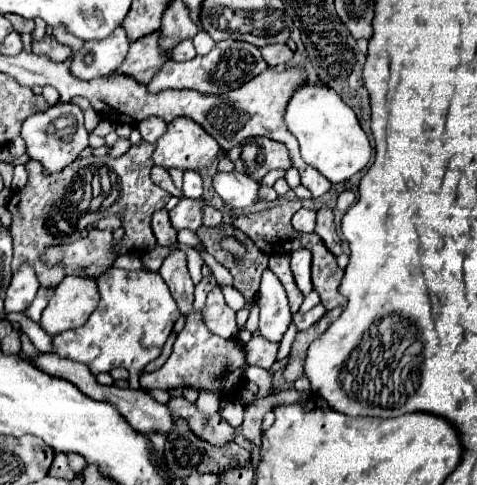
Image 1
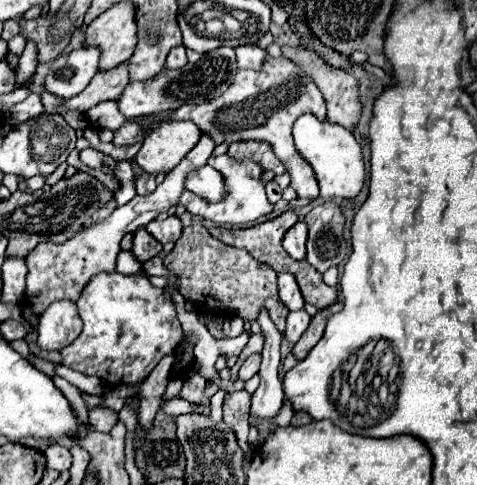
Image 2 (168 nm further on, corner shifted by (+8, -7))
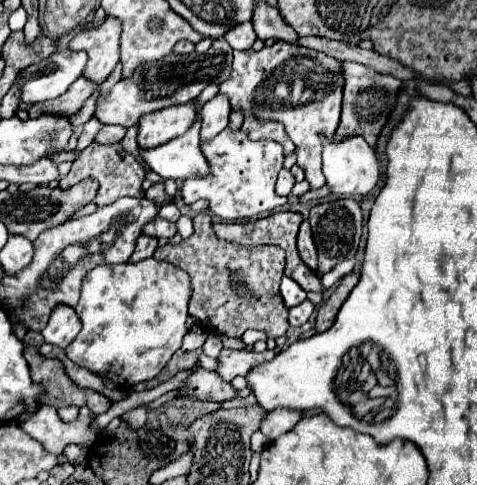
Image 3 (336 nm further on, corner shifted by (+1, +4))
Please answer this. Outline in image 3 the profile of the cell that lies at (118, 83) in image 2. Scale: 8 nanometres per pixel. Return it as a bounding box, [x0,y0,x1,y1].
[30,77,98,117]

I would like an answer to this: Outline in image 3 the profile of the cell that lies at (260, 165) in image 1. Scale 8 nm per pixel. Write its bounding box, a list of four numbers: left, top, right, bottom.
[242,117,294,155]

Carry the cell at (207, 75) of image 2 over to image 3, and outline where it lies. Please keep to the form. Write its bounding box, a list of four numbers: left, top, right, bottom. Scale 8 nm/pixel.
[96,39,234,127]

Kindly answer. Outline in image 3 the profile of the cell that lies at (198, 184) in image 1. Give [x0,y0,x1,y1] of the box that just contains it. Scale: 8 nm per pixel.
[182,129,288,221]

